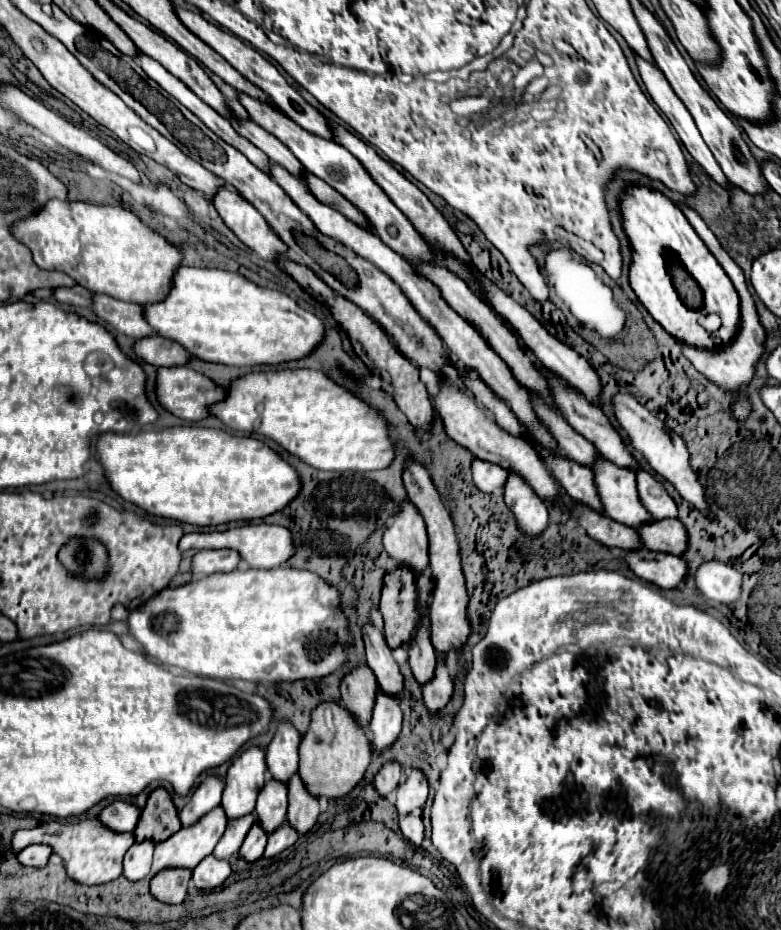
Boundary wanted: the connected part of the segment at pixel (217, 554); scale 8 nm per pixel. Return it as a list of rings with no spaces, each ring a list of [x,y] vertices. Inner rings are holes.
[[[200,550],[192,558],[192,572],[196,578],[216,572],[232,572],[238,568],[240,556],[234,550]]]

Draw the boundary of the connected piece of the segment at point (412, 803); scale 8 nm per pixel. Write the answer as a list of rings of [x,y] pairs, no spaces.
[[[410,770],[408,780],[400,784],[400,790],[394,794],[396,808],[400,814],[408,814],[414,808],[424,806],[428,798],[428,778],[424,778],[422,770]]]

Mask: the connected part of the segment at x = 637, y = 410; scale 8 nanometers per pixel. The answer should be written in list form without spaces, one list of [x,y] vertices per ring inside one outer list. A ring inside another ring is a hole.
[[[616,394],[612,404],[614,404],[614,416],[616,416],[620,428],[628,434],[632,448],[638,450],[648,460],[648,464],[652,466],[654,472],[658,472],[662,478],[672,482],[684,500],[688,500],[692,506],[696,506],[704,516],[712,518],[712,512],[708,510],[708,504],[704,500],[704,490],[698,482],[698,476],[690,468],[688,450],[686,450],[684,440],[676,432],[672,432],[662,420],[658,420],[652,412],[648,412],[634,396]]]

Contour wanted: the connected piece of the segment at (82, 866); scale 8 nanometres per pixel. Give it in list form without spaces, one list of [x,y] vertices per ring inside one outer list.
[[[86,818],[78,824],[62,824],[48,820],[32,830],[18,830],[12,838],[12,852],[20,852],[30,844],[48,844],[56,854],[62,856],[66,872],[80,884],[104,884],[122,874],[122,858],[126,850],[134,844],[134,834],[114,834],[98,818]]]

